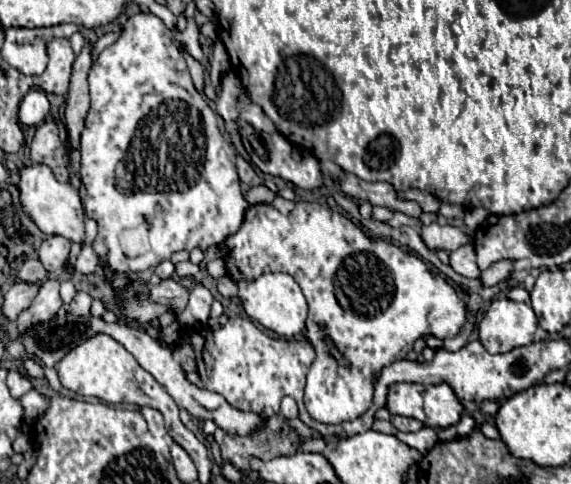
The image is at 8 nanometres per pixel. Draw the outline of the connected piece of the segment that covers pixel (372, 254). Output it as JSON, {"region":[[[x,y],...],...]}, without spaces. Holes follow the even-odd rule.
{"region":[[[297,202],[287,216],[269,204],[249,206],[243,226],[225,240],[225,246],[225,268],[231,280],[239,282],[257,278],[265,272],[285,272],[291,274],[301,286],[309,304],[307,340],[313,344],[317,354],[307,372],[303,402],[307,412],[323,424],[341,424],[345,420],[359,418],[371,406],[377,374],[385,366],[403,360],[417,338],[435,336],[445,340],[457,336],[467,318],[467,308],[459,300],[453,286],[447,284],[445,278],[431,274],[423,260],[391,242],[369,238],[347,216],[341,216],[319,202]],[[319,324],[325,326],[325,332],[319,330]],[[325,334],[343,354],[339,362],[327,354],[327,344],[323,342]]]}

